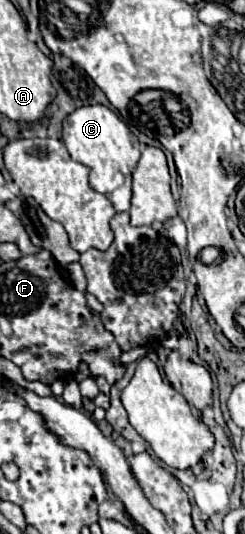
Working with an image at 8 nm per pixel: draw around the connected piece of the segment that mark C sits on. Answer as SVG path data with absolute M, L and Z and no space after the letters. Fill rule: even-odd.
M87 105L73 111L63 121L63 141L71 159L91 169L91 187L107 195L117 211L127 211L131 207L131 173L141 157L141 151L139 139L119 119L118 113L105 105Z

